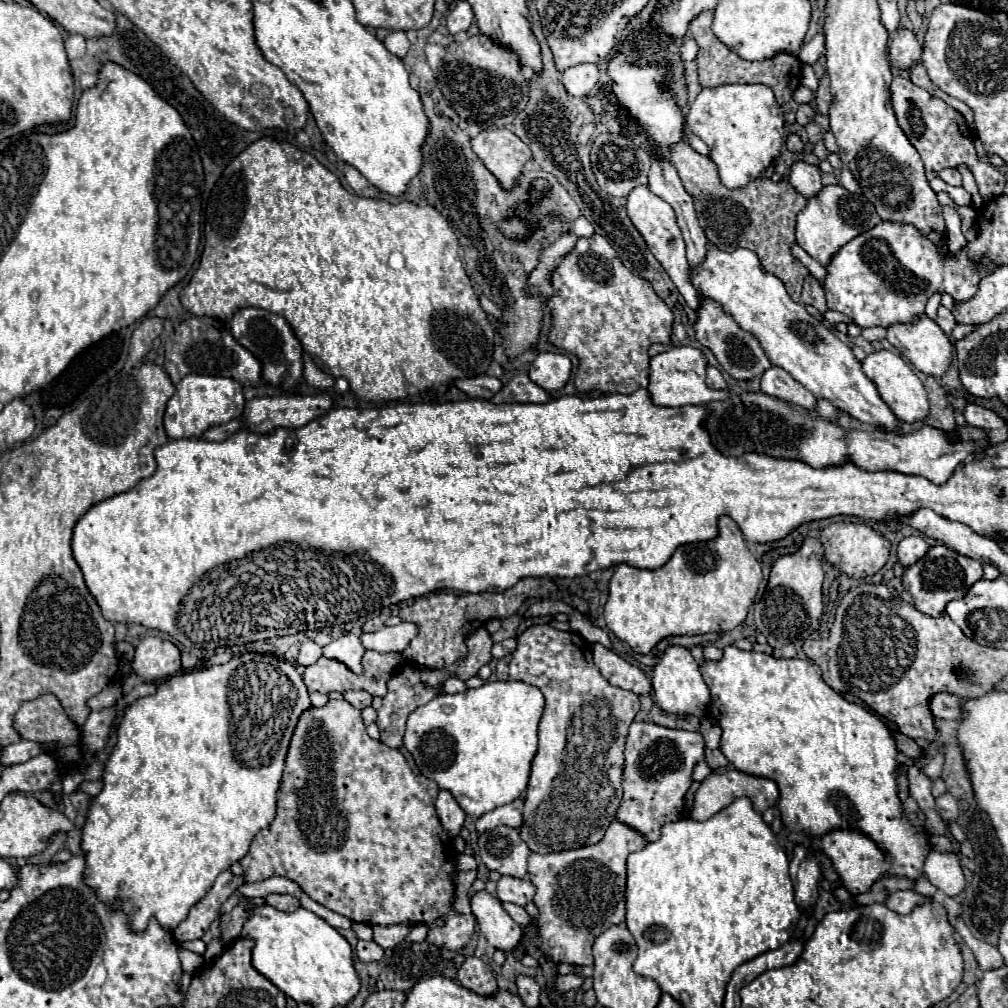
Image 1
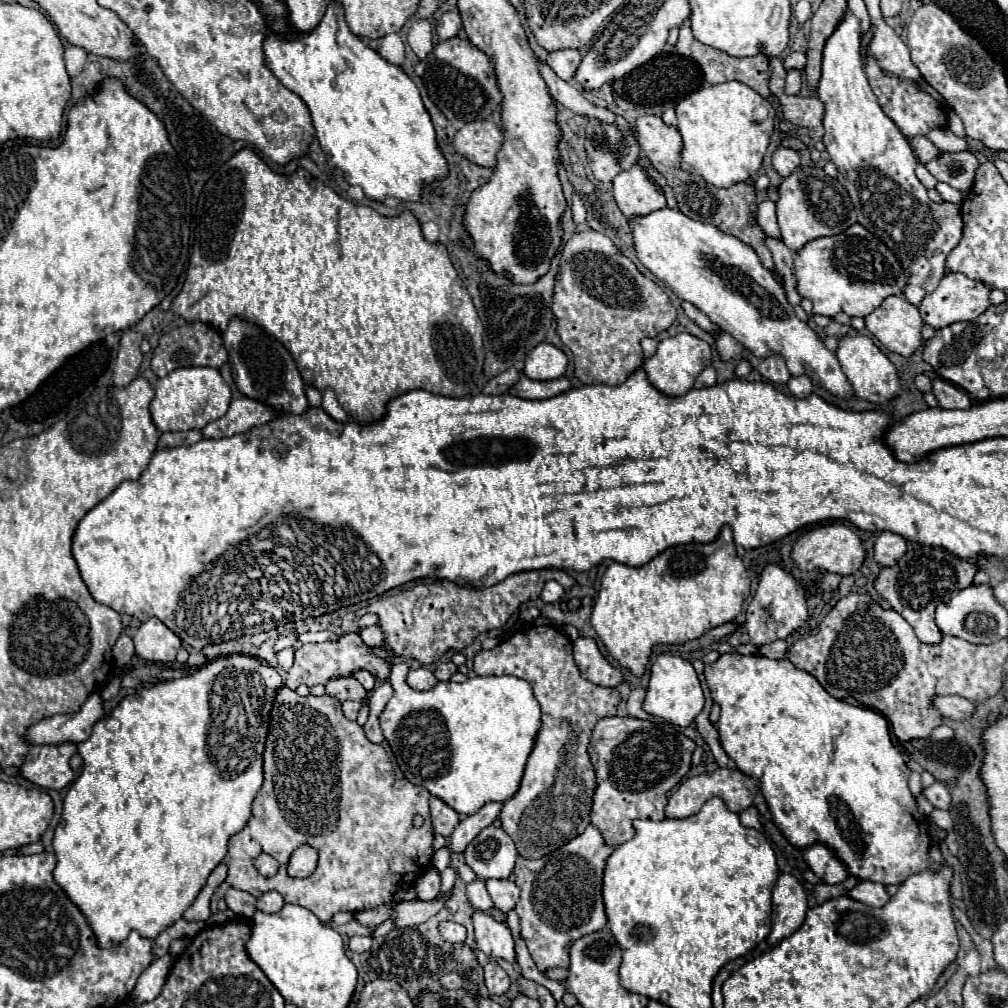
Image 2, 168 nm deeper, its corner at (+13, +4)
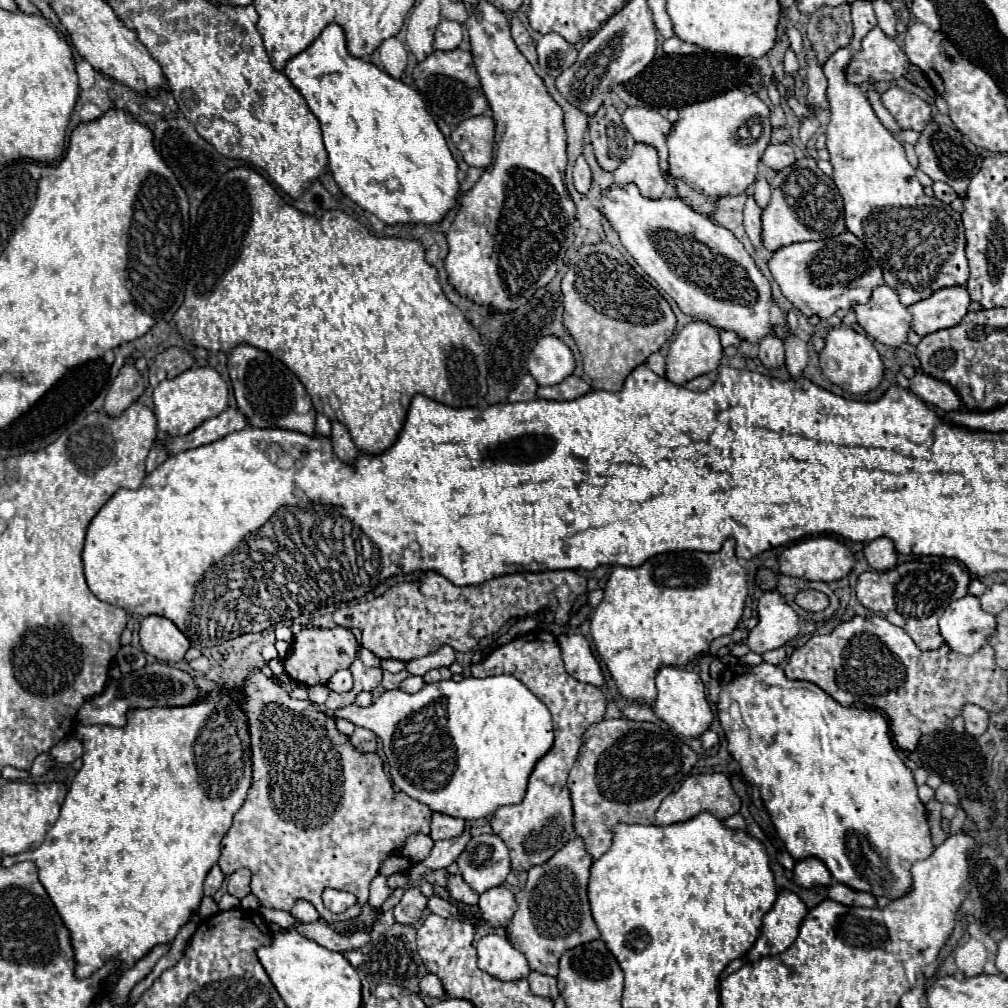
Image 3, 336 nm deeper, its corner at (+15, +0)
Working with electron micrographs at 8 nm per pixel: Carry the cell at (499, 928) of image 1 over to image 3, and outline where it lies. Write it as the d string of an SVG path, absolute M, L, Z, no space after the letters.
M487 934L477 942L477 956L479 968L497 980L517 982L529 976L529 964L525 956L499 934Z

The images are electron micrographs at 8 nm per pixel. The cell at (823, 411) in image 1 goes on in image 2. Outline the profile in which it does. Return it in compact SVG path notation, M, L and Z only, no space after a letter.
M793 376L789 380L789 390L791 390L791 394L795 398L807 398L807 396L813 394L813 384L811 384L811 380L807 376L797 376L797 378Z

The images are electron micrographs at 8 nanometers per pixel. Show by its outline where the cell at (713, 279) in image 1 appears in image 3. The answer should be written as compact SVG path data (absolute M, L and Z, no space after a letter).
M613 184L607 192L599 196L601 212L609 220L611 228L619 234L623 248L633 256L633 260L677 302L677 306L697 318L713 324L721 330L733 330L739 338L749 342L759 342L767 334L777 334L779 338L787 338L789 332L785 328L785 314L771 298L771 286L765 276L755 266L753 258L747 254L743 244L733 236L725 226L715 224L707 214L695 212L681 198L661 196L661 198L645 198L633 184L617 186Z

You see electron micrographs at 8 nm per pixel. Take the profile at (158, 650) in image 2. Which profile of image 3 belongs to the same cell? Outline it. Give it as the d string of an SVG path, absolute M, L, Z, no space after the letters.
M147 616L141 622L139 636L143 650L163 662L183 660L191 646L189 638L169 618L163 616Z

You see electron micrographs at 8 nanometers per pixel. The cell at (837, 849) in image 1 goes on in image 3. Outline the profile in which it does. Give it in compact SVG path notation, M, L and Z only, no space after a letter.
M805 858L795 864L793 882L801 888L817 888L817 886L829 886L833 878L821 860Z

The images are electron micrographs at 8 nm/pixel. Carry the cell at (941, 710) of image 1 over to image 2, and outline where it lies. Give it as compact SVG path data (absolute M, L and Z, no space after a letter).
M939 696L939 698L935 698L933 706L939 710L941 716L951 718L951 720L963 720L963 718L971 716L975 710L975 704L961 696Z

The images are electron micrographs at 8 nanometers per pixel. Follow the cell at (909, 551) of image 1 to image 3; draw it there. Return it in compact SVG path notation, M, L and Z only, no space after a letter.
M875 538L873 542L865 544L863 554L873 570L893 570L897 566L897 552L889 538Z

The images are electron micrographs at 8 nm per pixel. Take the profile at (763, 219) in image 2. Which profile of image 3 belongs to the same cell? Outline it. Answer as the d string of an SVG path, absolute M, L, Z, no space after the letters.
M759 176L757 180L755 180L755 184L753 184L753 194L755 194L755 200L757 200L757 204L761 206L761 208L765 208L767 204L769 204L769 194L771 194L771 188L769 188L769 182L763 178L763 176Z

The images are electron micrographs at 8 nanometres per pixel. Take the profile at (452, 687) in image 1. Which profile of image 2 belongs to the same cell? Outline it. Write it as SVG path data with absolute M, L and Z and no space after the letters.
M411 668L407 674L407 684L415 690L431 690L437 686L437 678L429 668Z

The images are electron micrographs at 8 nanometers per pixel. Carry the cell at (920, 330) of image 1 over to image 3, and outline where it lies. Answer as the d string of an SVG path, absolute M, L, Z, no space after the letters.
M887 284L873 288L869 302L853 306L859 326L877 342L887 346L901 346L907 342L911 314L899 302L897 292Z

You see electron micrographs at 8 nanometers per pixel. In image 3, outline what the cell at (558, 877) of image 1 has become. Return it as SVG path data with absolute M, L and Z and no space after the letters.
M581 838L567 842L549 862L533 866L527 874L525 890L517 892L517 912L507 926L509 942L527 958L529 968L547 976L557 976L563 952L597 940L599 930L591 918L587 900L587 880L593 860Z

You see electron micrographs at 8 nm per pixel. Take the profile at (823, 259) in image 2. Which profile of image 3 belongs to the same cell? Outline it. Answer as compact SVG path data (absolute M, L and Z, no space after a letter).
M843 232L833 238L817 240L817 242L795 242L793 246L781 246L781 250L775 250L769 260L769 270L773 280L779 284L781 294L805 316L819 316L829 318L839 308L853 308L857 302L867 302L871 298L871 292L875 286L883 284L883 274L879 264L871 258L865 244L853 236L851 232Z

